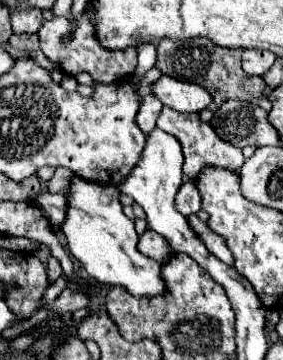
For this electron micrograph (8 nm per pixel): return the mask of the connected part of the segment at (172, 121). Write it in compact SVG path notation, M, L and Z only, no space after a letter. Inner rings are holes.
M163 107L161 115L157 119L157 127L163 129L165 133L173 135L181 143L183 155L185 155L183 175L191 181L195 181L205 167L221 167L221 169L229 169L229 171L239 171L243 165L241 149L219 139L219 135L211 129L211 125L203 123L199 119L199 113L177 113L177 111L171 111L169 107Z

